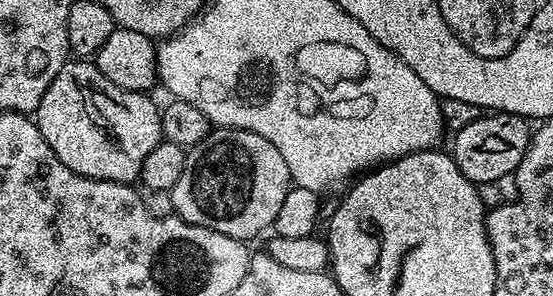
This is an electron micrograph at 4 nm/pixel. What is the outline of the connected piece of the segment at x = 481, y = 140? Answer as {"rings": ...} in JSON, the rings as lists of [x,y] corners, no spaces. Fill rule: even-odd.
{"rings":[[[486,113],[472,121],[472,125],[464,125],[464,129],[453,132],[452,138],[452,157],[460,173],[464,173],[464,177],[471,179],[474,184],[483,185],[494,183],[505,175],[513,176],[517,172],[524,153],[530,148],[532,127],[521,115]]]}

